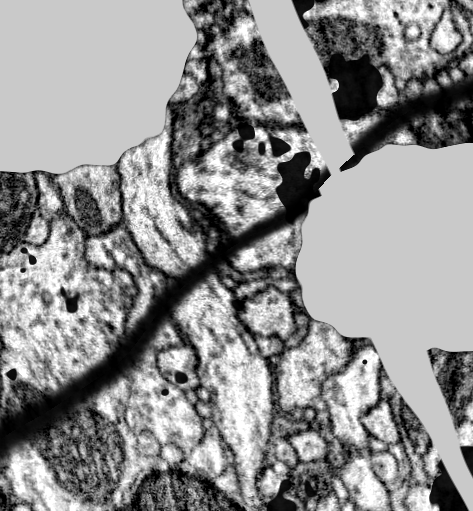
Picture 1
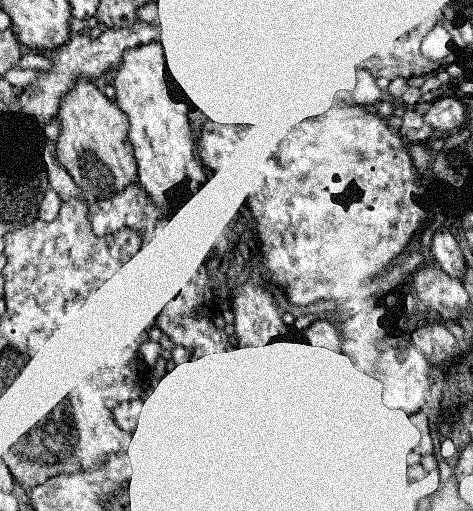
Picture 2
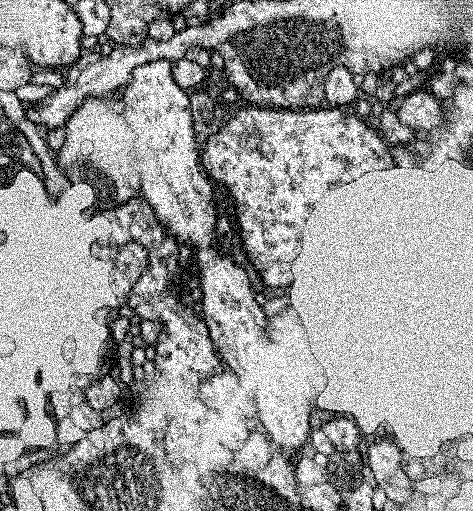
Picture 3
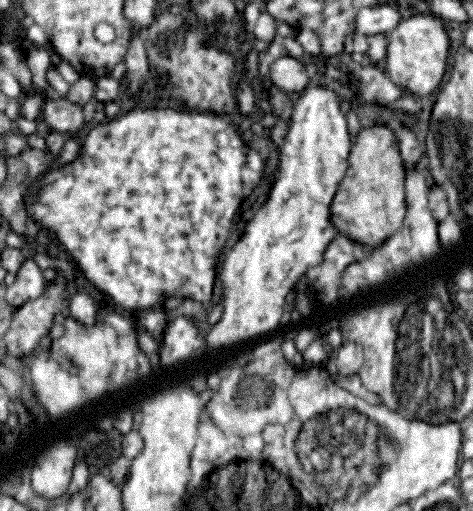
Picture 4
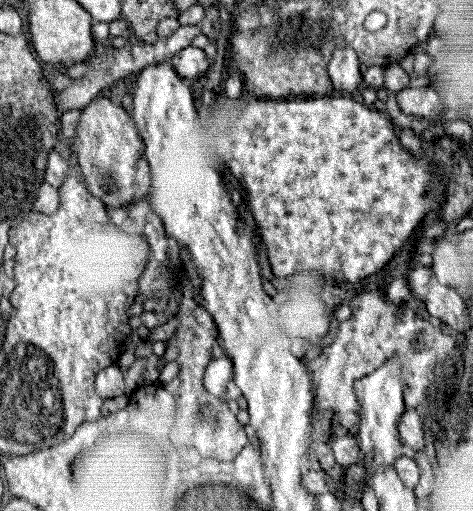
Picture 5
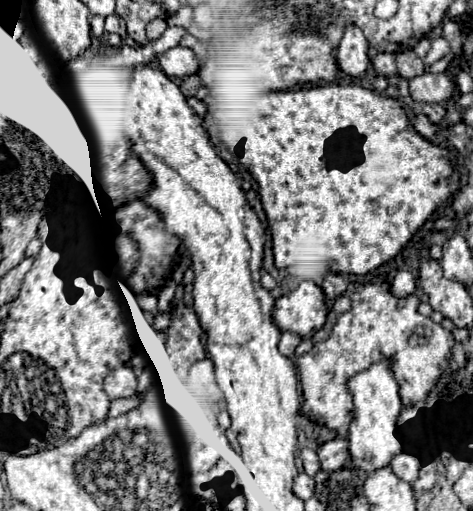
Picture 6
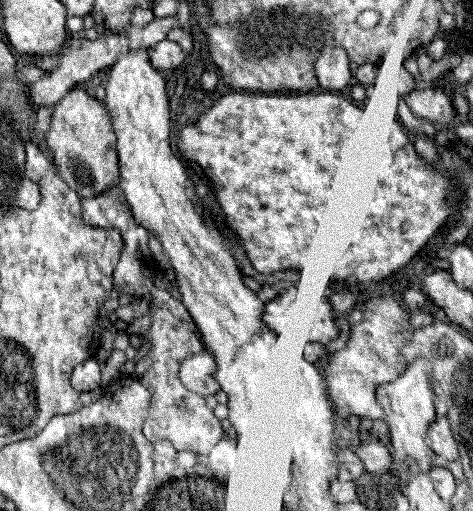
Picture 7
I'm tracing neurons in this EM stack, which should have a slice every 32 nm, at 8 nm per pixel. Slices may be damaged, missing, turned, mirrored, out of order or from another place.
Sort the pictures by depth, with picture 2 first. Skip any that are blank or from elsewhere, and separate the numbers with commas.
2, 3, 1, 7, 5, 6, 4

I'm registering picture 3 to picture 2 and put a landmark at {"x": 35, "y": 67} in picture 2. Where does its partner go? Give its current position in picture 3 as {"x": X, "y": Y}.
{"x": 44, "y": 83}

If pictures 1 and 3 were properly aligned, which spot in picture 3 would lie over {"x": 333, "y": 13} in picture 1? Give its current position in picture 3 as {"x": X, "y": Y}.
{"x": 295, "y": 14}

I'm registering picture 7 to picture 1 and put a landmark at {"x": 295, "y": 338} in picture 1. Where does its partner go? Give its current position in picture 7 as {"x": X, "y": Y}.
{"x": 338, "y": 342}

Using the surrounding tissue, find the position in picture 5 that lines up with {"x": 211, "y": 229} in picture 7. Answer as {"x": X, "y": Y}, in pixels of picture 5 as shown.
{"x": 241, "y": 238}

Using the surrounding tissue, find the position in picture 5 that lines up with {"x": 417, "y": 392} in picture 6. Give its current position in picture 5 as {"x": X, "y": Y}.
{"x": 418, "y": 398}

